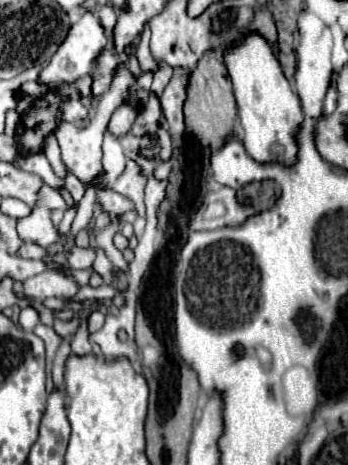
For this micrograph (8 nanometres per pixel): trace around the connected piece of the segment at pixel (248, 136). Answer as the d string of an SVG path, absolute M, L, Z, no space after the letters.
M257 31L233 41L225 49L225 65L233 83L233 93L239 109L239 121L243 127L243 143L247 153L261 163L271 161L271 151L275 145L283 149L281 161L295 163L297 145L293 135L303 121L301 103L297 93L291 89L291 83L281 71L281 65L275 57L273 45Z

